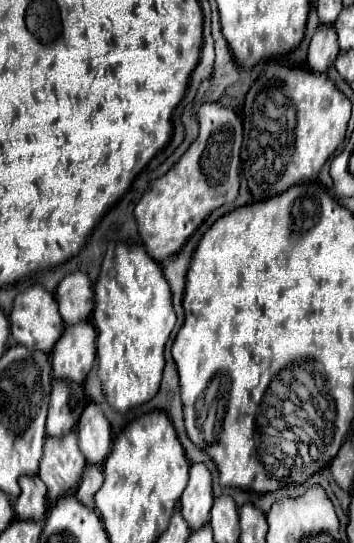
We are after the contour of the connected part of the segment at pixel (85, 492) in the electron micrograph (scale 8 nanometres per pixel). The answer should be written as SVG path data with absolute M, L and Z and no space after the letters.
M87 465L85 473L83 473L83 481L75 493L75 497L79 497L79 501L83 505L87 505L89 509L95 509L95 493L101 489L103 485L103 471L99 465Z

